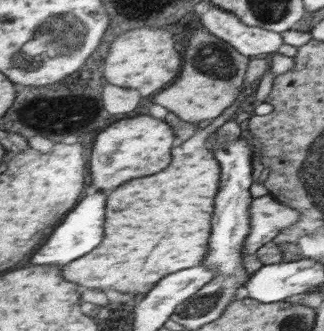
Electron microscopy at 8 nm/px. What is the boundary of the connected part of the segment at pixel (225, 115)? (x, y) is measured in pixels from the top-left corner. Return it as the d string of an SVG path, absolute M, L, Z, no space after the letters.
M265 57L251 58L244 74L242 90L234 103L224 109L198 135L172 149L172 163L156 175L126 181L110 193L106 205L106 233L104 241L92 253L71 261L62 267L66 281L82 283L88 289L112 287L131 296L146 295L162 277L202 264L212 231L214 195L218 193L220 167L206 148L206 139L230 120L240 103L246 99L248 89L255 80L266 74Z

